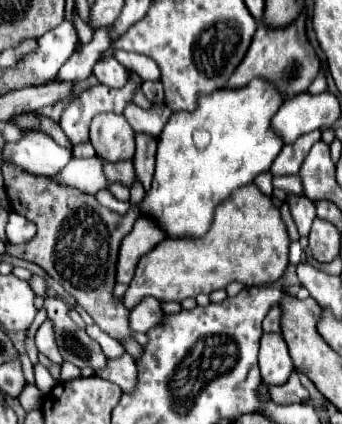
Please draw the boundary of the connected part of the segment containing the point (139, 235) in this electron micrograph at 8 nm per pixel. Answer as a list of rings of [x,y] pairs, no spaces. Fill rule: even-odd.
[[[138,218],[134,230],[122,240],[116,280],[122,284],[130,284],[130,280],[134,278],[134,266],[138,264],[138,258],[142,258],[142,254],[150,252],[154,246],[158,246],[158,242],[162,242],[164,238],[166,234],[162,234],[162,230],[158,230],[158,226],[150,222],[150,218]]]

